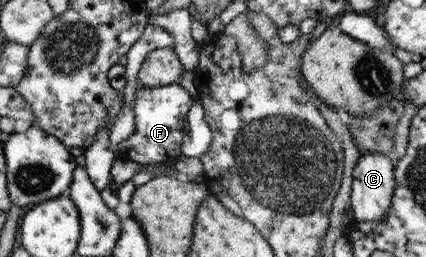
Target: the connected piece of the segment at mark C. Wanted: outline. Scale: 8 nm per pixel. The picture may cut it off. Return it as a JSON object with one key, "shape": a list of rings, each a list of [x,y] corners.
{"shape":[[[378,152],[363,153],[357,160],[352,177],[350,206],[355,220],[384,224],[386,212],[390,207],[390,200],[396,185],[391,157]]]}

